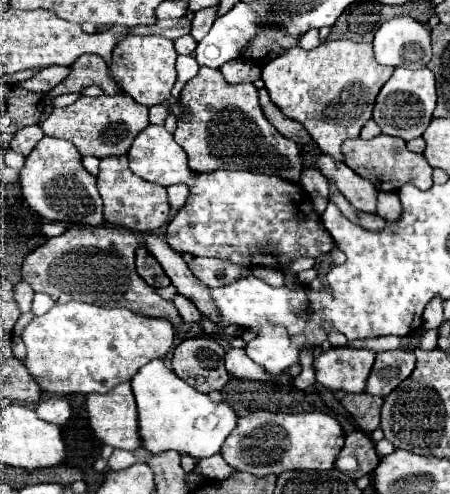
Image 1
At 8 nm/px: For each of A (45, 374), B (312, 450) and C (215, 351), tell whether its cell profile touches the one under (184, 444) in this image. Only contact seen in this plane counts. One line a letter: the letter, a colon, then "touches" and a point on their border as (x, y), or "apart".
A: touches (143, 365)
B: touches (228, 434)
C: touches (188, 383)

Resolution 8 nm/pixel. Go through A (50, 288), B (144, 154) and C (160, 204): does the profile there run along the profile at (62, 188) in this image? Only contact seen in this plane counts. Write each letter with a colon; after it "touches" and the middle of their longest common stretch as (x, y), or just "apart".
A: touches (89, 226)
B: apart
C: touches (101, 198)

